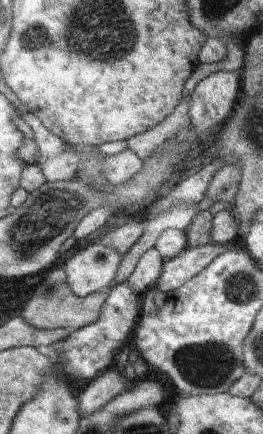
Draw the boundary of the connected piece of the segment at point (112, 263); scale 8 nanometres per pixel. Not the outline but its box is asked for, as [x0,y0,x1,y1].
[59,244,122,297]

